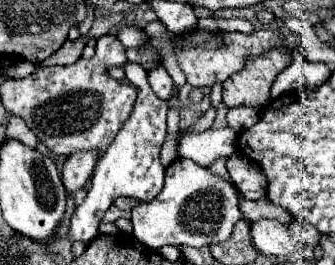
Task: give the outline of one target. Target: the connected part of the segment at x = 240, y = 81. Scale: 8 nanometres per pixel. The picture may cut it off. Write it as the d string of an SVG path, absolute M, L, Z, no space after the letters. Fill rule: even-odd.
M273 48L255 58L245 58L245 68L223 82L223 102L229 108L255 106L271 102L271 86L281 70L293 62L291 48Z

